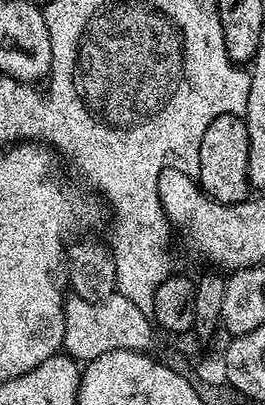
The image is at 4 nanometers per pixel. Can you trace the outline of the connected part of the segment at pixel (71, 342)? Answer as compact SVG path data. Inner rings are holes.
M119 293L108 295L101 303L89 303L74 294L65 300L65 336L61 346L64 354L82 364L90 363L95 357L103 357L103 353L119 349L148 352L153 343L153 331L155 327L150 316Z

